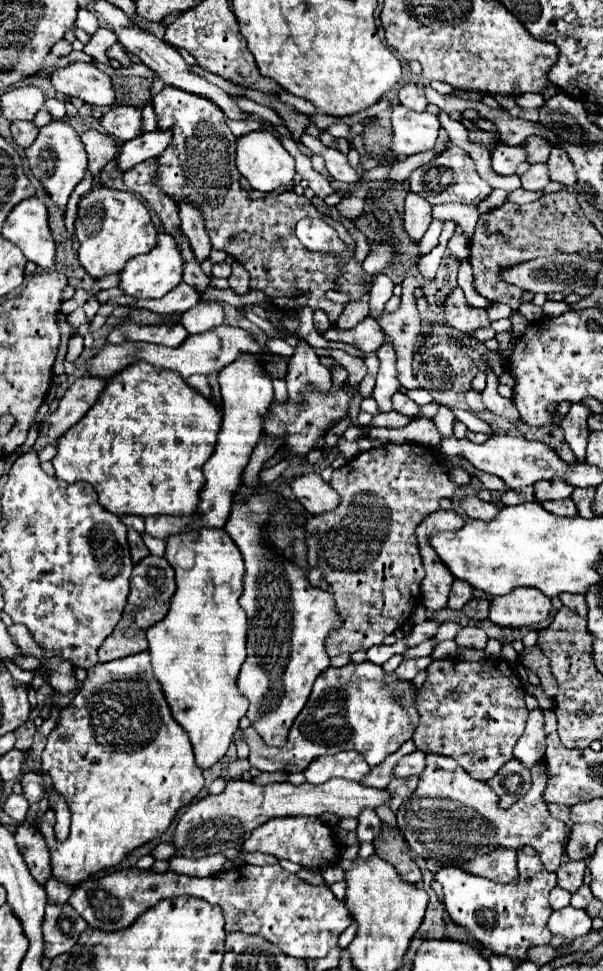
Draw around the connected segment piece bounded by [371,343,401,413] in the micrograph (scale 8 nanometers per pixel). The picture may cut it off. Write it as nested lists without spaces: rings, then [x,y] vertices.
[[[385,343],[379,351],[379,361],[381,361],[381,371],[377,375],[377,385],[371,393],[371,397],[377,401],[379,413],[391,411],[391,395],[399,391],[399,381],[397,381],[397,369],[395,369],[395,351],[389,343]]]

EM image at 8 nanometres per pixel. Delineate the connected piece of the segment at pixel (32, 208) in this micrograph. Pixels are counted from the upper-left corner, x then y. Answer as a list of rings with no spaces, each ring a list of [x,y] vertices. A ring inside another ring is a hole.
[[[37,197],[21,201],[3,223],[3,237],[17,245],[27,261],[43,269],[55,265],[55,243],[47,225],[47,209]]]

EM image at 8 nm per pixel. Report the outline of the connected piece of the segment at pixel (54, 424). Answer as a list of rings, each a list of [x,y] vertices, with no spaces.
[[[83,377],[69,385],[63,399],[59,401],[59,407],[49,413],[45,423],[41,425],[41,437],[35,441],[33,451],[41,453],[47,445],[57,441],[69,427],[73,427],[93,407],[103,387],[105,381],[97,377]]]

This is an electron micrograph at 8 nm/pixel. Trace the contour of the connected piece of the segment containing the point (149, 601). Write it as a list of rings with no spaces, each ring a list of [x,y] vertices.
[[[147,555],[145,559],[141,559],[131,573],[131,593],[127,599],[127,607],[123,611],[123,617],[117,623],[115,631],[101,645],[99,661],[107,663],[107,661],[115,661],[115,659],[145,651],[147,649],[145,631],[147,627],[151,627],[153,623],[161,621],[167,615],[173,593],[175,593],[175,571],[169,565],[169,561],[165,557],[155,557],[155,555]]]

